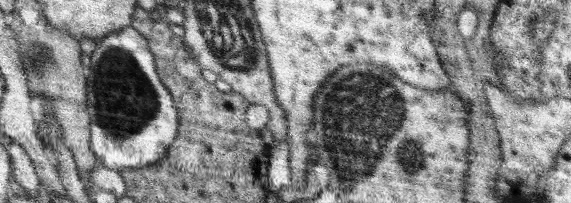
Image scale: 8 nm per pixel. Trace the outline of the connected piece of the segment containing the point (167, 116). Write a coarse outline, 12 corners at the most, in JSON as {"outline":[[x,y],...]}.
{"outline":[[147,39],[98,41],[92,142],[110,171],[157,169],[179,117]]}

